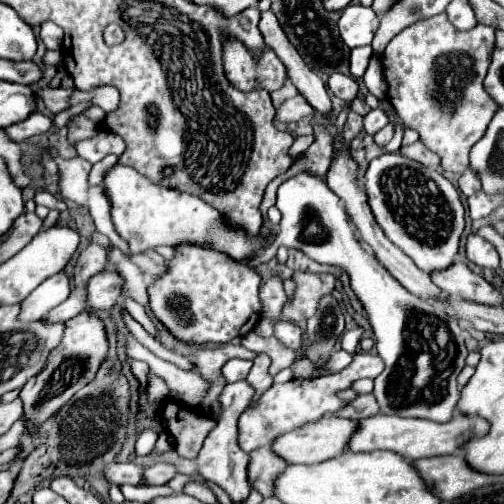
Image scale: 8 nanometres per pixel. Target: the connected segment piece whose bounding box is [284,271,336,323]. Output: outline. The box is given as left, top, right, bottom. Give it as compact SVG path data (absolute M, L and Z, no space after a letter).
M296 271L292 275L292 281L296 283L296 289L290 305L284 307L284 319L292 323L302 323L310 319L316 313L320 299L324 295L330 295L336 283L332 275L314 275L302 271Z

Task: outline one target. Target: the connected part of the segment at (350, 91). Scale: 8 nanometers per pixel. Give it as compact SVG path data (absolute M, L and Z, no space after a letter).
M332 73L328 79L328 89L342 101L352 101L358 93L358 85L352 77L342 73Z

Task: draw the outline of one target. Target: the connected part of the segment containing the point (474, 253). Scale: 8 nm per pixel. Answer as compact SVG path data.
M468 235L468 239L466 239L466 257L478 267L498 269L496 249L492 247L492 243L482 239L480 235Z

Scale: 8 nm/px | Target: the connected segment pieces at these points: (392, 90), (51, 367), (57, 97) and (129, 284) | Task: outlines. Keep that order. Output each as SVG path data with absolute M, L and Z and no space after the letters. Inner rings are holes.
M440 13L402 29L382 53L392 107L408 127L418 131L420 141L440 157L444 171L464 173L470 167L468 153L498 111L498 105L482 87L492 51L492 27L476 25L470 31L458 31L446 13Z
M84 311L72 317L70 321L66 321L66 333L62 343L48 355L46 367L36 377L32 377L26 383L26 387L20 391L20 399L24 403L24 415L34 425L32 433L36 431L38 423L48 421L52 415L56 415L76 391L80 391L84 385L88 385L94 379L106 355L108 355L106 325L96 313ZM72 369L80 369L80 371L72 371Z
M36 87L36 95L44 99L46 107L52 113L60 113L60 111L68 109L70 107L70 97L72 97L74 91L76 91L76 87L70 87L70 89L50 89L50 87L38 89Z
M114 249L114 251L112 251L110 261L118 265L118 271L120 271L120 275L124 277L128 297L130 297L130 299L134 299L136 303L140 303L140 305L148 307L148 293L146 293L148 285L146 285L144 275L140 273L140 269L138 269L130 259L126 259L118 249Z

